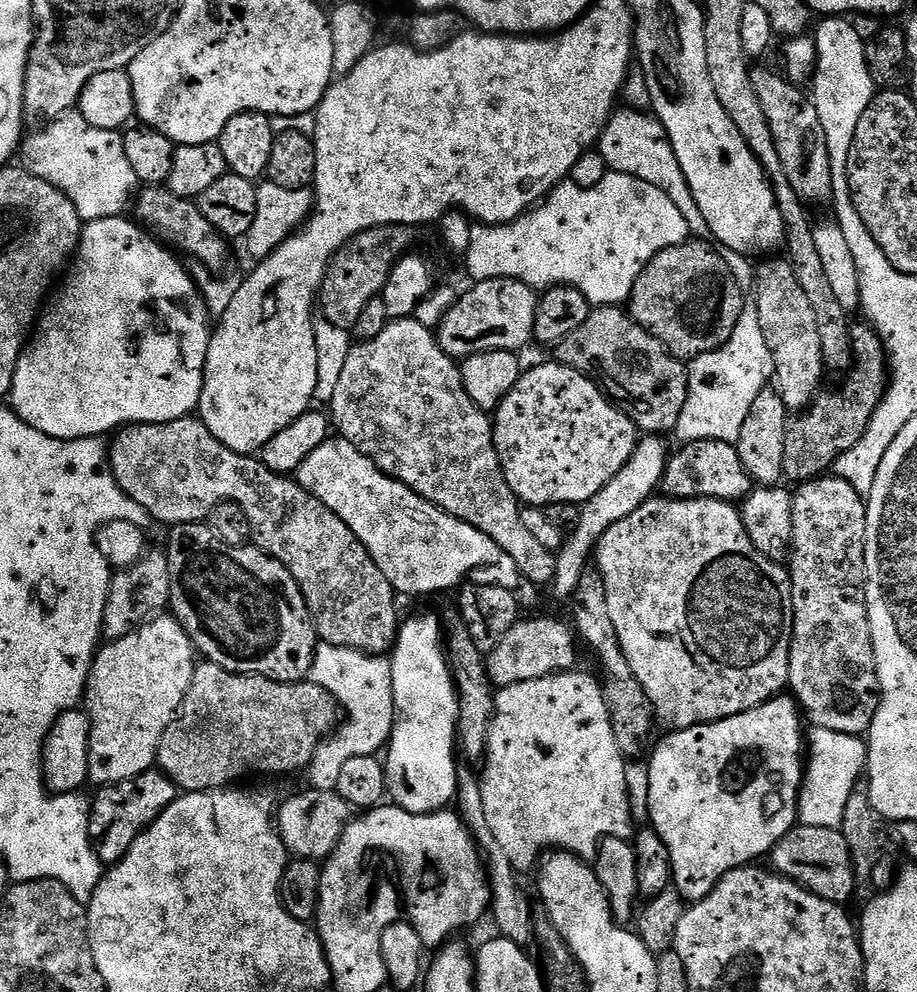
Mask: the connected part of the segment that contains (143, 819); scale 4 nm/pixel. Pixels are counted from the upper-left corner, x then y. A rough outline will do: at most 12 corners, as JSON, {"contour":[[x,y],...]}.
{"contour":[[165,772],[106,784],[90,804],[101,865],[119,862],[178,798]]}

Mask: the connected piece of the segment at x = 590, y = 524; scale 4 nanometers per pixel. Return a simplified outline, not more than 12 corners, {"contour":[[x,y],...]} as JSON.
{"contour":[[645,435],[626,466],[584,501],[556,552],[550,591],[578,590],[602,534],[664,483],[666,451]]}

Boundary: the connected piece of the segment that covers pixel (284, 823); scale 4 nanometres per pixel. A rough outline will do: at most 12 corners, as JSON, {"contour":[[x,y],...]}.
{"contour":[[313,787],[279,801],[289,857],[323,862],[354,809]]}

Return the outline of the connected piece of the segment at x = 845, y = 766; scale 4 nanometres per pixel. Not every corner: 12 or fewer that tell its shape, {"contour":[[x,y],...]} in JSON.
{"contour":[[812,728],[799,823],[840,828],[865,775],[861,737]]}

